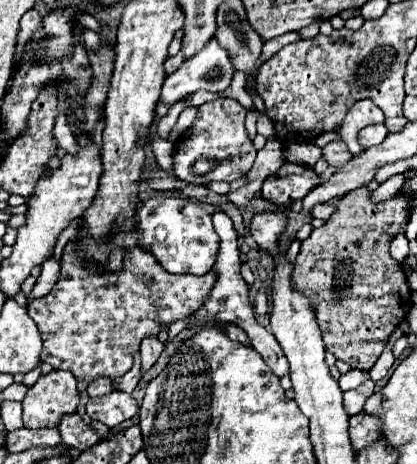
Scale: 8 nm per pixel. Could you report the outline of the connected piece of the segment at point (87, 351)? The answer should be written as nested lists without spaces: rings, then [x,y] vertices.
[[[132,221],[132,233],[128,233],[124,245],[128,245],[124,269],[112,273],[112,277],[100,277],[100,273],[80,269],[80,265],[72,261],[72,249],[64,249],[58,283],[48,295],[32,299],[28,305],[28,315],[38,325],[44,343],[42,363],[54,369],[68,369],[76,379],[88,383],[96,377],[122,377],[132,367],[132,357],[142,337],[158,333],[162,325],[170,325],[174,319],[184,319],[188,313],[194,313],[214,285],[214,273],[196,277],[174,275],[160,269],[154,257],[136,249],[136,221]]]

